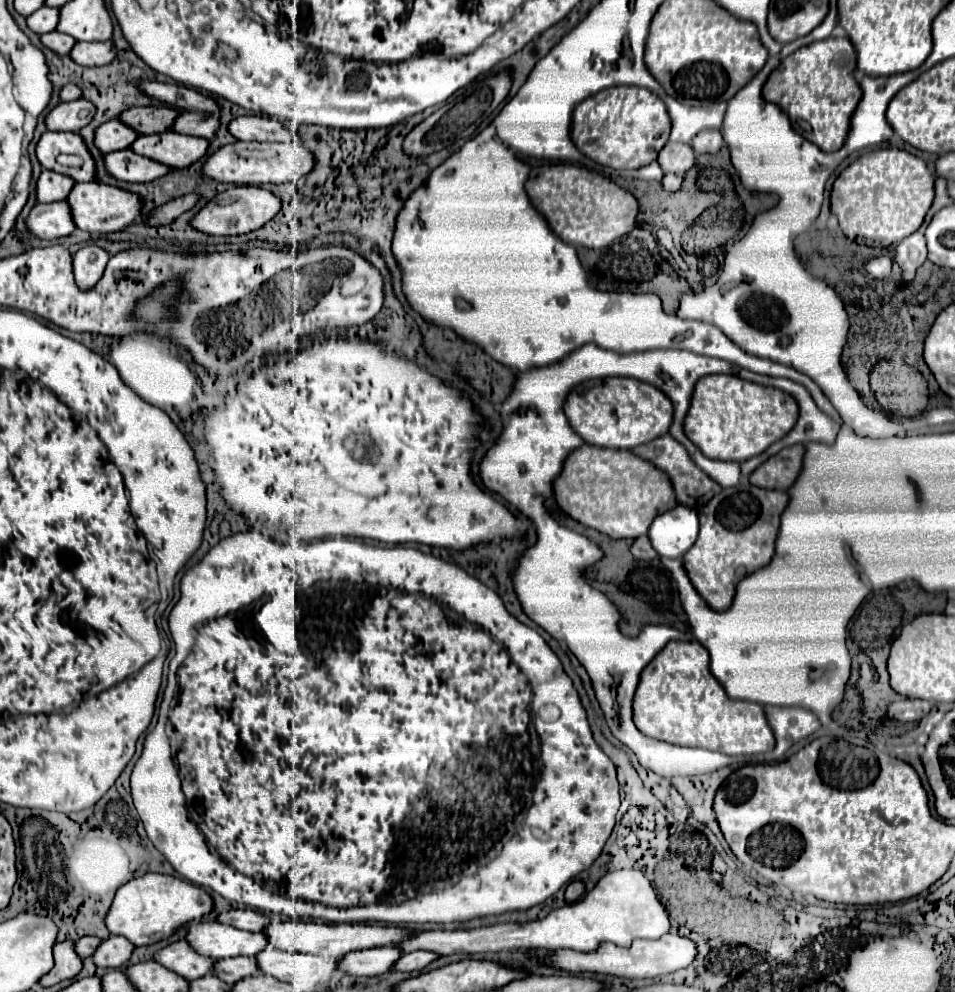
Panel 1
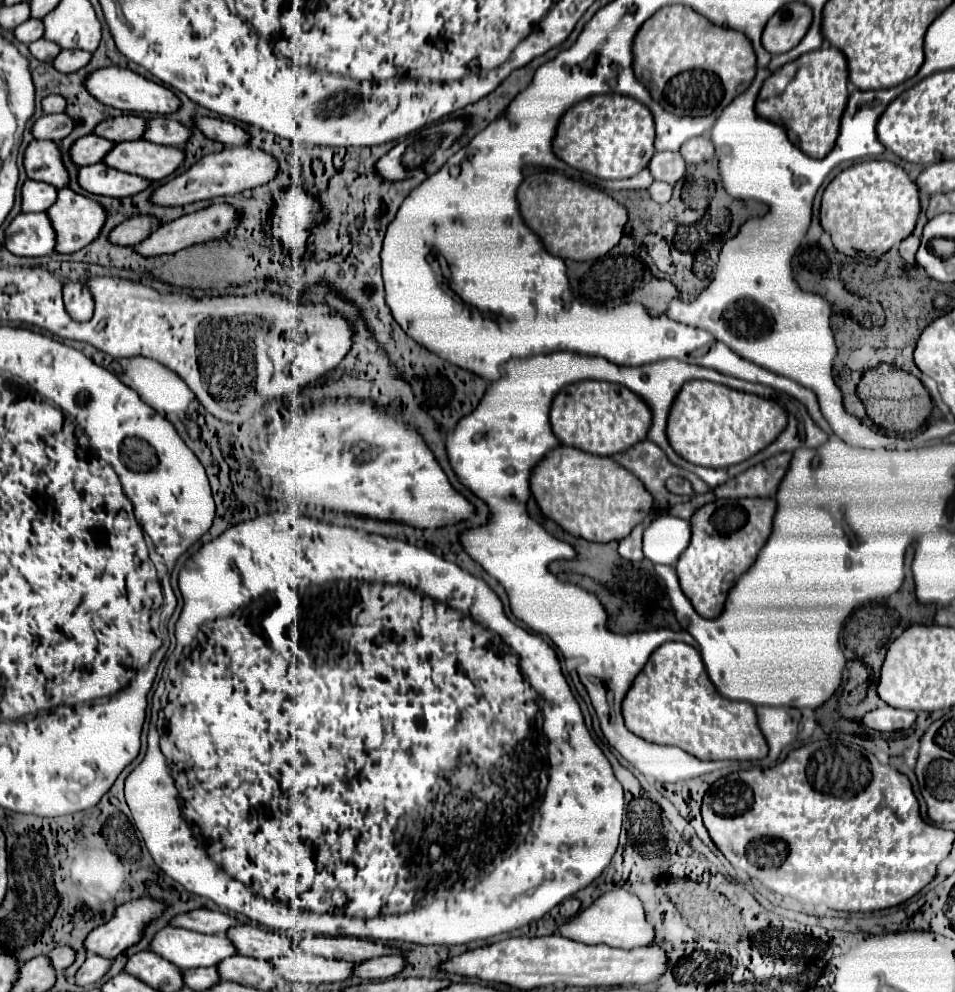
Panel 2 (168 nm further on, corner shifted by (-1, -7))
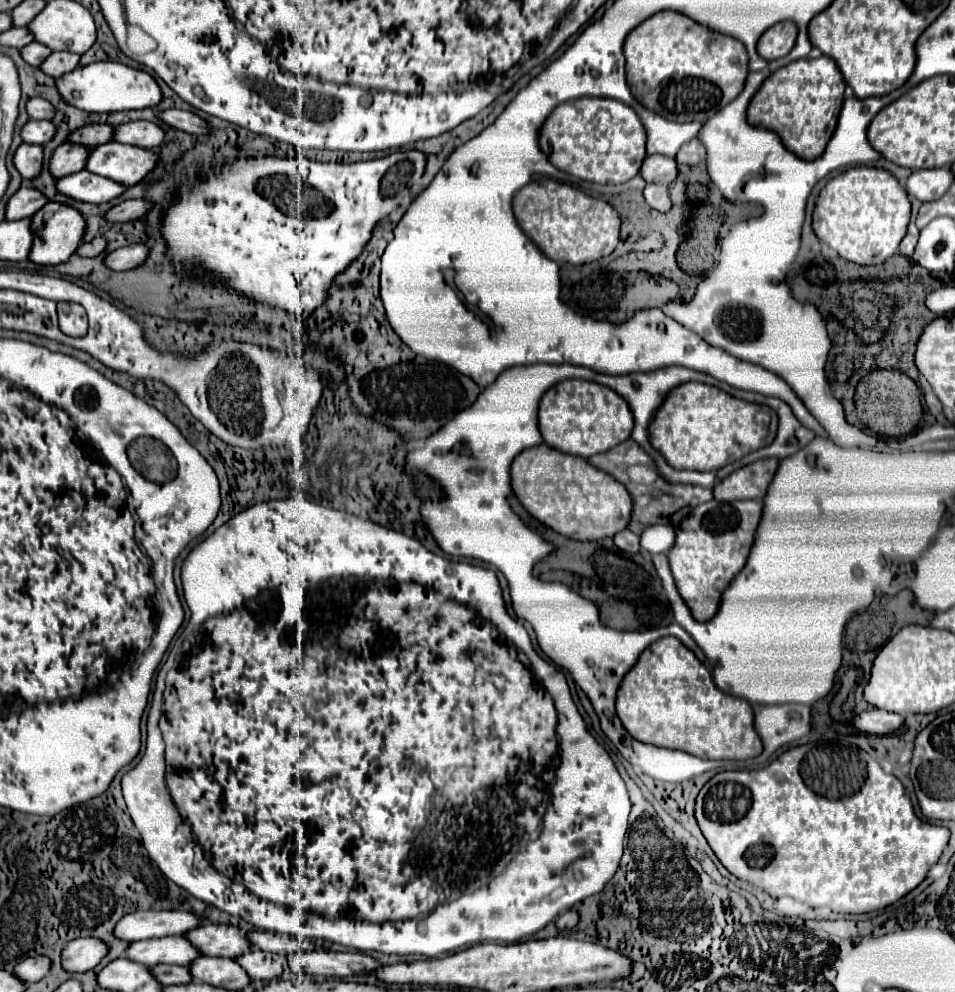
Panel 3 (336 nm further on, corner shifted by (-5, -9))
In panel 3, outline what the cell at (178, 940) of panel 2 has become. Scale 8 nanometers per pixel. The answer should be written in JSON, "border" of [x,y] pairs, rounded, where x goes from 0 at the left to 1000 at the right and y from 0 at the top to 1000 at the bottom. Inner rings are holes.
{"border":[[[169,945],[169,947],[154,947],[141,949],[131,957],[131,965],[148,971],[148,973],[162,973],[162,971],[177,971],[177,973],[198,973],[202,967],[208,965],[208,959],[200,955],[194,945]]]}

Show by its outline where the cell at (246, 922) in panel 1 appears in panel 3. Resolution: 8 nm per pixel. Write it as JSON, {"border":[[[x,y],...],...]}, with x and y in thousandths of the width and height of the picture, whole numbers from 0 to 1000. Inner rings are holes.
{"border":[[[139,918],[125,926],[118,943],[127,949],[139,951],[148,947],[194,943],[194,939],[206,932],[208,926],[196,918]]]}

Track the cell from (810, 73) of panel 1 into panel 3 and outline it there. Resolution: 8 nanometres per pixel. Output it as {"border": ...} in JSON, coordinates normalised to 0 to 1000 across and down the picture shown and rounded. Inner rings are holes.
{"border":[[[868,57],[837,59],[805,76],[782,110],[782,122],[791,128],[805,130],[816,136],[820,146],[839,160],[855,160],[874,128],[883,106],[885,84],[874,61]]]}

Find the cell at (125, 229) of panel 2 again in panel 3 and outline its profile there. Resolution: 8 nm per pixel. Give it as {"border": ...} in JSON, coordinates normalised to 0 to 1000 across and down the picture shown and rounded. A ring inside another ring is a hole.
{"border":[[[99,239],[95,245],[83,245],[79,257],[85,257],[85,259],[99,259],[104,257],[108,251],[110,251],[112,243],[108,239]]]}

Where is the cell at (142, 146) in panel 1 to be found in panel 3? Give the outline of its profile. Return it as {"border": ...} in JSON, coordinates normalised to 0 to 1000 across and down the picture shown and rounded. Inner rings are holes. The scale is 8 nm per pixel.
{"border":[[[118,142],[108,144],[108,148],[97,148],[93,152],[89,170],[129,186],[141,186],[162,168],[162,164],[164,156],[156,150]]]}

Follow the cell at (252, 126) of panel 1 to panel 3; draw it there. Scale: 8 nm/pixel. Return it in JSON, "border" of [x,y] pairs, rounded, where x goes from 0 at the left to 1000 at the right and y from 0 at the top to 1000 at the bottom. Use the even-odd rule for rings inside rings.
{"border":[[[175,110],[175,112],[169,112],[166,114],[166,120],[183,130],[192,130],[194,134],[200,134],[200,136],[217,136],[219,134],[219,128],[213,120],[208,120],[204,114],[200,112],[190,112],[190,110]]]}

